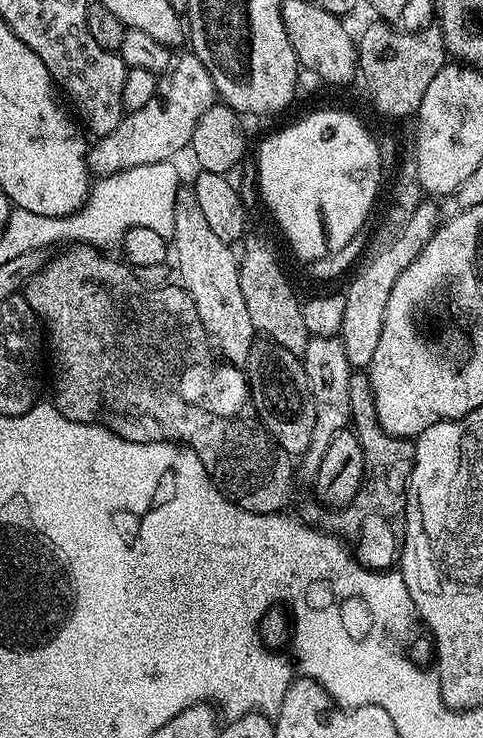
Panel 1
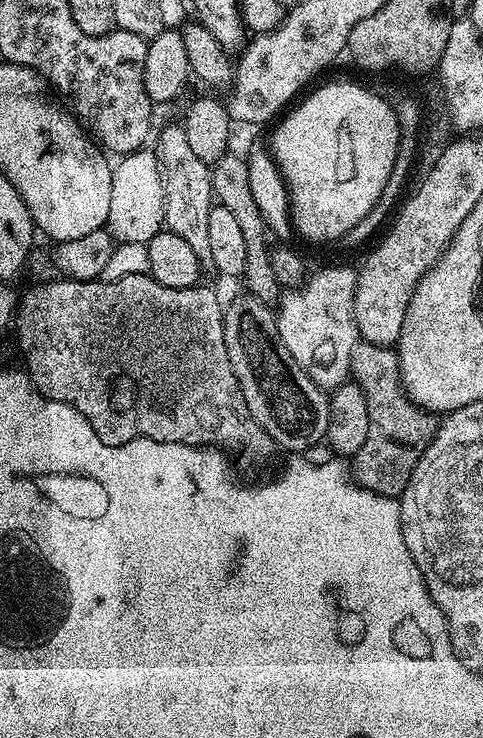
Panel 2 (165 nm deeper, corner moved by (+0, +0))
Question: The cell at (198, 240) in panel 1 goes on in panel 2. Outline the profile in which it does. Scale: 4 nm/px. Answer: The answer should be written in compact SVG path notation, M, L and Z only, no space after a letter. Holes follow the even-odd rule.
M183 123L168 124L160 132L156 144L154 140L154 151L156 153L157 164L160 167L162 190L165 194L164 224L167 231L178 234L178 238L183 238L185 242L190 242L194 249L194 254L198 254L201 261L211 261L209 219L210 210L214 203L214 193L212 190L212 169L198 154L194 154L194 149L190 147L190 141L186 138L186 130Z

